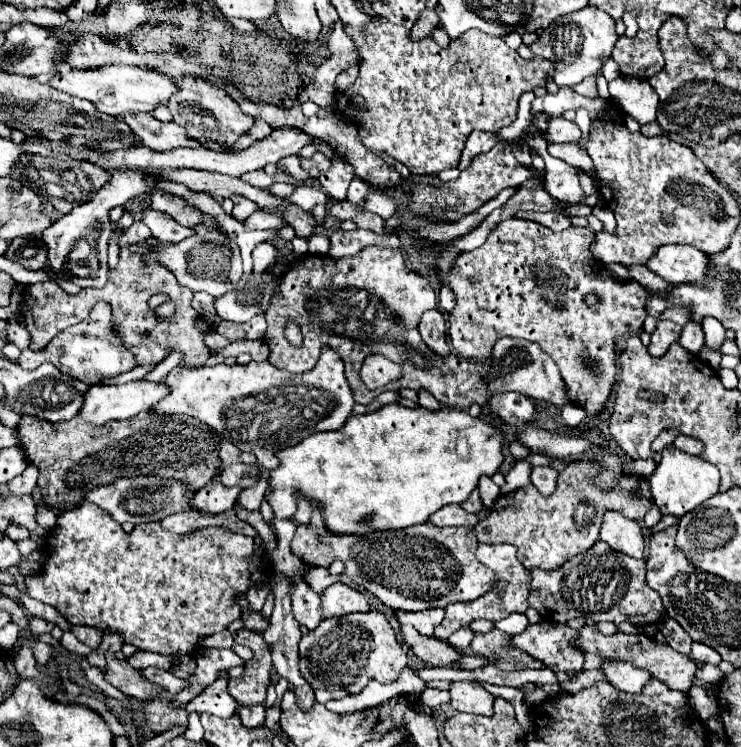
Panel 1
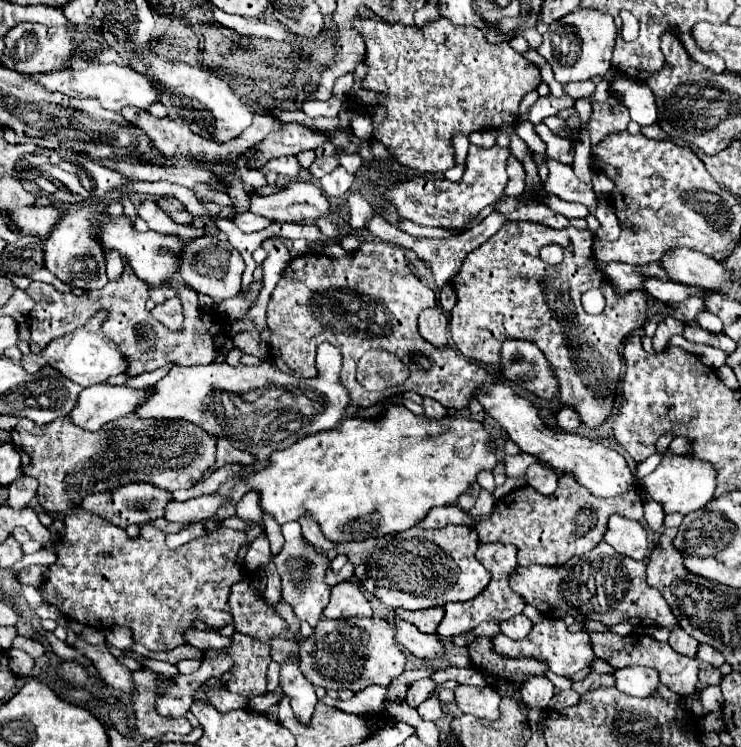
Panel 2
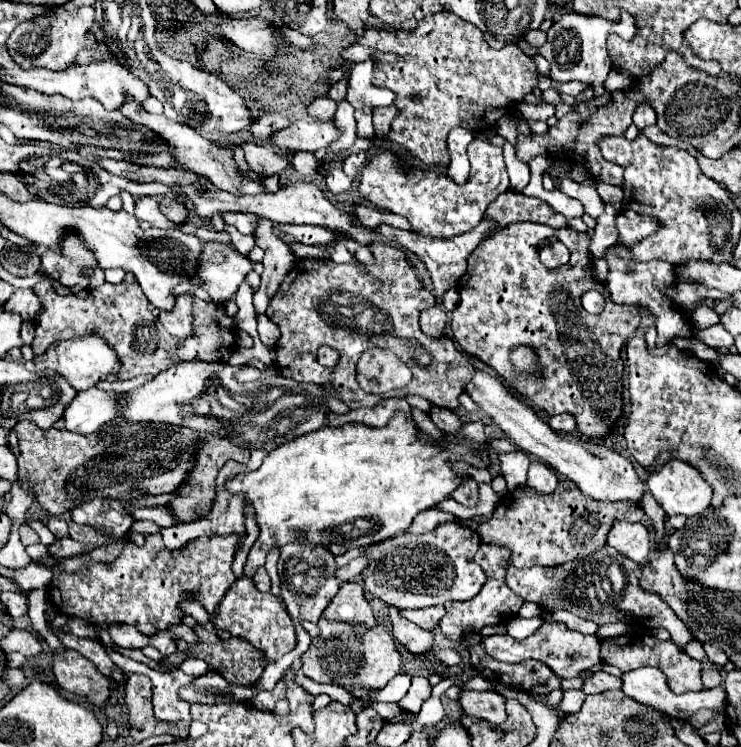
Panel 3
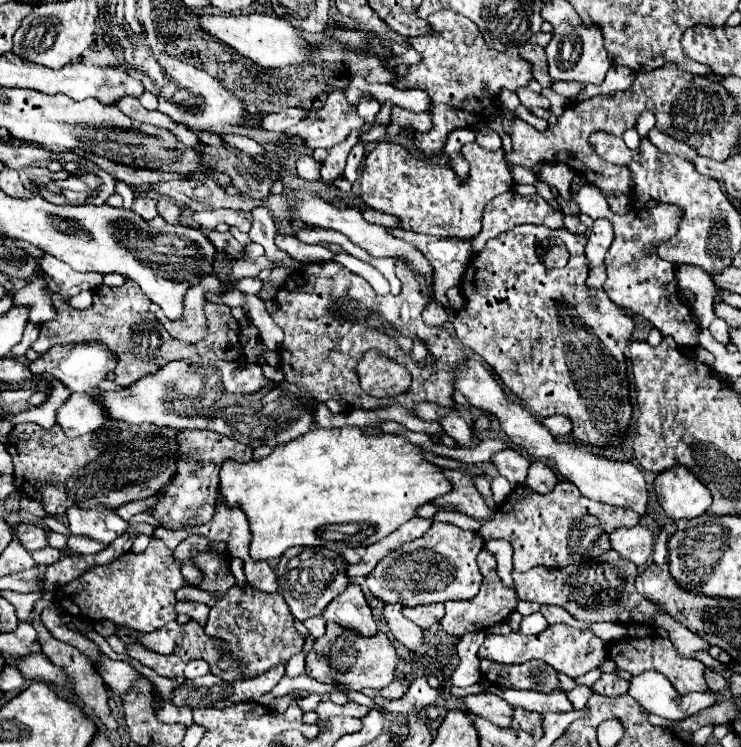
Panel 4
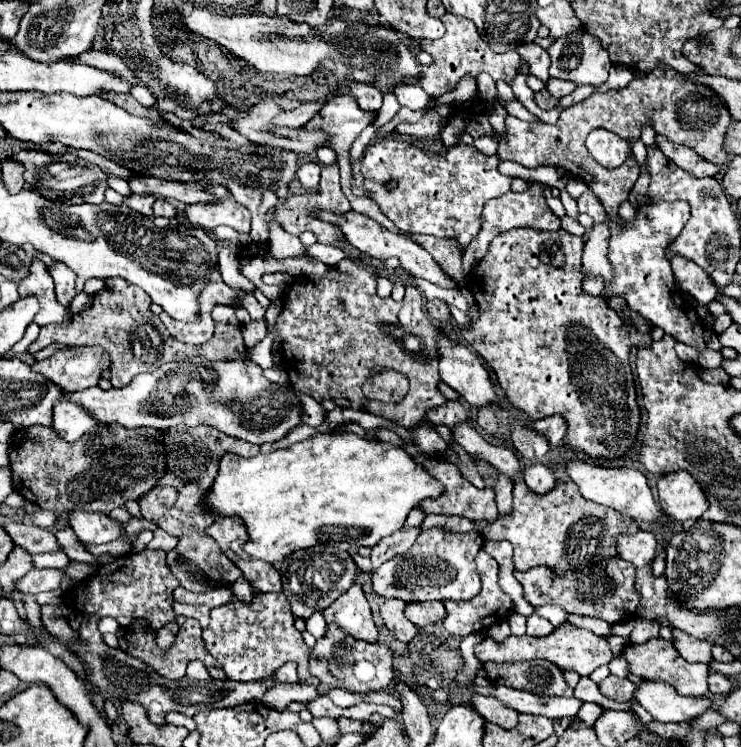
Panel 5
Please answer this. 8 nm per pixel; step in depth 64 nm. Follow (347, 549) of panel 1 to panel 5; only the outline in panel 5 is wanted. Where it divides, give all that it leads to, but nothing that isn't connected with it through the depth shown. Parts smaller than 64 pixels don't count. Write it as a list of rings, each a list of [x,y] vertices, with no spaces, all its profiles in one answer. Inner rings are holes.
[[[438,528],[422,532],[414,546],[388,562],[384,562],[372,574],[374,592],[384,598],[400,598],[404,602],[424,600],[472,600],[480,592],[480,578],[476,572],[476,554],[484,546],[484,538],[478,530],[472,532],[440,532]]]

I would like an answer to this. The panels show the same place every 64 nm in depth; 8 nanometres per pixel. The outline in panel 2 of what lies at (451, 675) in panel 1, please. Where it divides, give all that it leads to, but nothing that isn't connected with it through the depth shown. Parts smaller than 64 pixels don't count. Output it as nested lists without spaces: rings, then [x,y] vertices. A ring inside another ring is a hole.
[[[406,670],[404,674],[400,674],[398,678],[394,678],[394,680],[390,682],[390,686],[386,688],[386,690],[388,690],[388,692],[386,692],[386,700],[404,700],[410,682],[414,682],[414,680],[418,680],[418,678],[424,678],[424,676],[428,676],[428,674],[422,672],[422,670],[412,670],[412,672]]]

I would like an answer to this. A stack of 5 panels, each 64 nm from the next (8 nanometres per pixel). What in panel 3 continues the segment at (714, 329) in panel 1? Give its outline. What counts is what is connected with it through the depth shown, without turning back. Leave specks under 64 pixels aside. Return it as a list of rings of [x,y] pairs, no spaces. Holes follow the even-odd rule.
[[[698,304],[698,306],[696,306],[696,310],[694,310],[694,314],[692,314],[692,320],[694,320],[696,326],[712,326],[712,324],[720,322],[718,314],[716,314],[712,308],[708,308],[706,304]]]

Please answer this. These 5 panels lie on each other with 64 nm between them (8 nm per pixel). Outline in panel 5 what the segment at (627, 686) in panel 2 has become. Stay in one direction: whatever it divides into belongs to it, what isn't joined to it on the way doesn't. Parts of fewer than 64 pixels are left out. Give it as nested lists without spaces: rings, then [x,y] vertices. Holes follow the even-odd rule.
[[[646,680],[638,686],[634,696],[658,722],[682,724],[690,718],[703,714],[711,707],[710,698],[680,696],[670,684],[660,680]]]

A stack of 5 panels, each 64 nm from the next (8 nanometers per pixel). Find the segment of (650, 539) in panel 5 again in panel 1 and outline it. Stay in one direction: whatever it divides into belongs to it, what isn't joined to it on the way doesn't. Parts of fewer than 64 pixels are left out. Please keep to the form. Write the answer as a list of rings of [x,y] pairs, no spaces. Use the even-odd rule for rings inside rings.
[[[606,512],[602,528],[600,528],[600,538],[610,544],[616,552],[628,554],[632,558],[642,558],[644,556],[644,534],[638,522],[624,518],[620,512]]]

